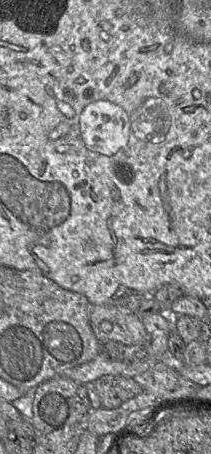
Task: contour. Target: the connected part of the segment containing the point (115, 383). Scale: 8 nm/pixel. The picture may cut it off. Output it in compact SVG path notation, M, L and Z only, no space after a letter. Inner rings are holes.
M104 375L95 380L94 385L101 407L106 409L117 408L144 390L140 378L122 375Z

